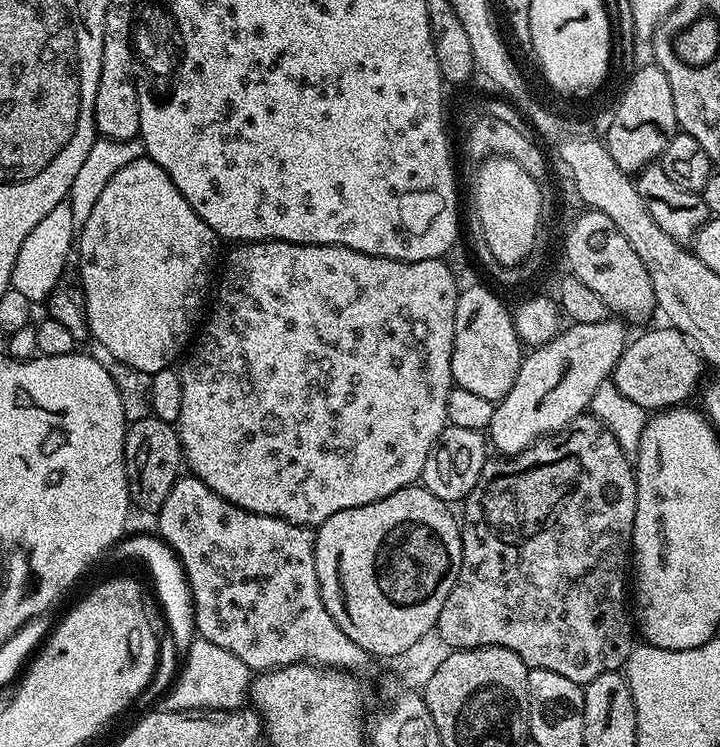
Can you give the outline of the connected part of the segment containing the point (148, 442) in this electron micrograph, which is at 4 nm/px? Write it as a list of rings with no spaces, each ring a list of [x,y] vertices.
[[[151,414],[129,423],[128,433],[124,435],[124,465],[130,504],[159,513],[162,502],[166,502],[166,494],[170,494],[174,482],[182,475],[182,451],[177,429]]]

